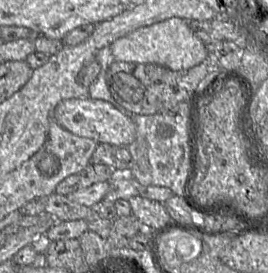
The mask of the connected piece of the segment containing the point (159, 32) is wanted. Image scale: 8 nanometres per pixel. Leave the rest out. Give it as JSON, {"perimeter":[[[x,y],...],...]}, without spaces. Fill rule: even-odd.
{"perimeter":[[[178,17],[141,27],[115,40],[110,49],[116,61],[156,64],[173,71],[190,69],[208,56],[206,45],[193,34],[188,22]]]}

